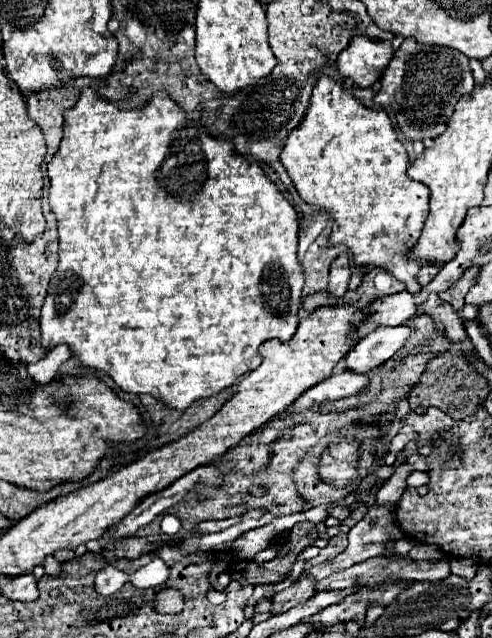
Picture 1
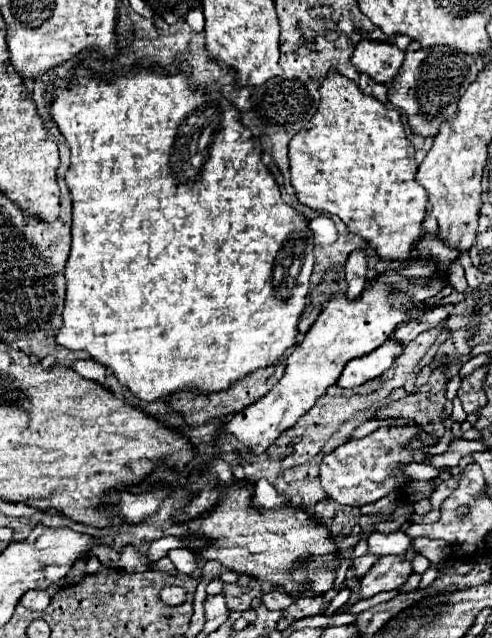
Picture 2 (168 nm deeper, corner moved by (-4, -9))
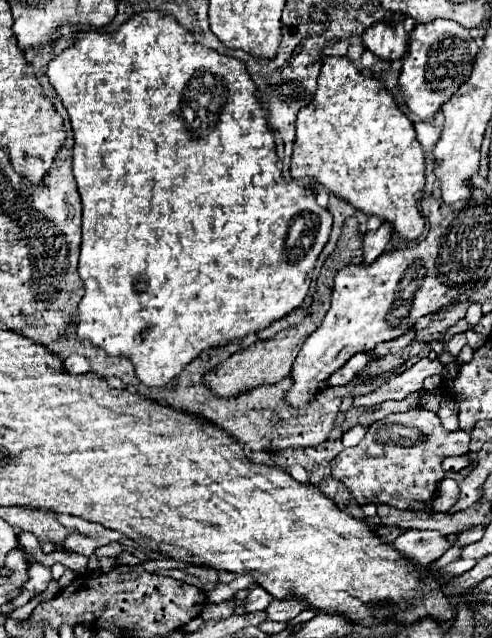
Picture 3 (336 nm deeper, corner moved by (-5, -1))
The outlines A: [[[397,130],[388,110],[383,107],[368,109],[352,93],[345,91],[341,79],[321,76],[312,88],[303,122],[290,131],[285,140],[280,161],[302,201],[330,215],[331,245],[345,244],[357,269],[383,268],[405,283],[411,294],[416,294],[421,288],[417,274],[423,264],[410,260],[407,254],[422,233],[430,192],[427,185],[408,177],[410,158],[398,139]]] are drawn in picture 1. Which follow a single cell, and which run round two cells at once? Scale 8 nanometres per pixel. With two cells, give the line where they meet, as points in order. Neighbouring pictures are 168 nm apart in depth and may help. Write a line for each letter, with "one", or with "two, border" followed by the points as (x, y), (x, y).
A: one

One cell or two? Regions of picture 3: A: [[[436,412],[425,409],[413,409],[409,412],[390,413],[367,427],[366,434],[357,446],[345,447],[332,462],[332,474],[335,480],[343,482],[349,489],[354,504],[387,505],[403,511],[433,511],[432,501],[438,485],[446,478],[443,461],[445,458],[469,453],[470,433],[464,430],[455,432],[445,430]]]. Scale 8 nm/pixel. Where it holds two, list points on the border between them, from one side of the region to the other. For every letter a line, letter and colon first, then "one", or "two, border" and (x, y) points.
A: one

